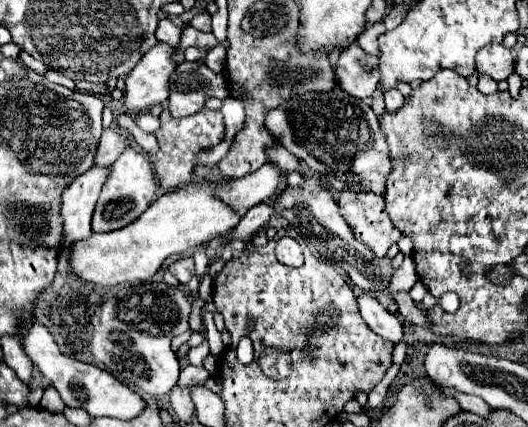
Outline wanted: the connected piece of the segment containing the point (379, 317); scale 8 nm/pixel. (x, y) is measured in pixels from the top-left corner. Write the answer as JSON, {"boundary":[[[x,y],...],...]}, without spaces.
{"boundary":[[[373,294],[357,296],[357,304],[359,304],[363,320],[375,334],[379,334],[381,338],[387,338],[391,342],[401,340],[403,326],[399,322],[399,318],[395,314],[389,314]]]}

